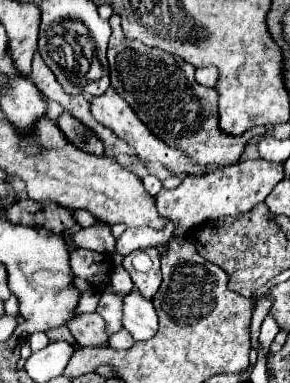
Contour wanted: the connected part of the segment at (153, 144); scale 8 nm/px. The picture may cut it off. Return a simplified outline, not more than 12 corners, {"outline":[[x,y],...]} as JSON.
{"outline":[[108,87],[90,99],[98,123],[132,151],[172,173],[204,175],[180,149],[164,145]]}

